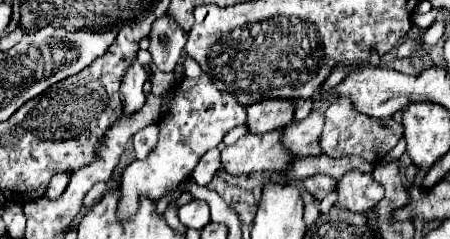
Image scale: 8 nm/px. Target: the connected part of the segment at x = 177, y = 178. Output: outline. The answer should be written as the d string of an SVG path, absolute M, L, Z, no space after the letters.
M193 57L185 59L185 79L175 87L175 99L171 101L169 115L159 121L159 141L157 147L145 161L133 161L125 167L121 177L121 197L117 205L117 219L127 221L133 213L137 213L137 205L141 197L159 199L165 191L175 189L185 177L191 177L197 161L205 151L217 147L219 141L237 125L247 121L247 111L225 91L215 89L209 75L201 71Z

